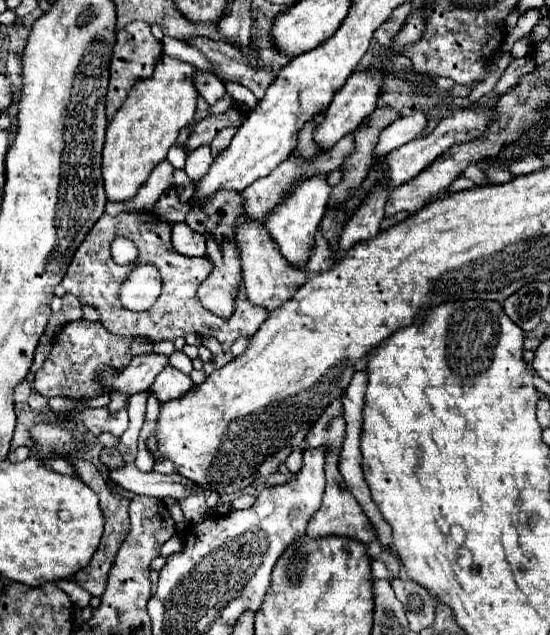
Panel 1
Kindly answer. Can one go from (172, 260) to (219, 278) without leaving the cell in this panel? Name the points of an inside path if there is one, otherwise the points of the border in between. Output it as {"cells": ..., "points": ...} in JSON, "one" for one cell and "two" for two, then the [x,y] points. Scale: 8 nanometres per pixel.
{"cells":"two","points":[[206,257],[208,261],[211,261],[212,270],[207,278],[201,282],[197,290],[199,300]]}

